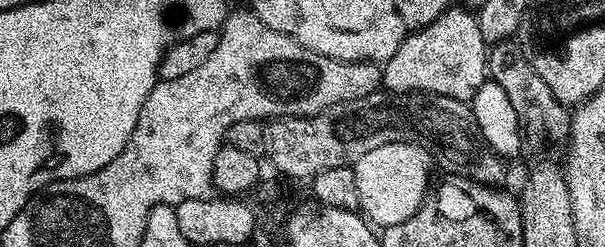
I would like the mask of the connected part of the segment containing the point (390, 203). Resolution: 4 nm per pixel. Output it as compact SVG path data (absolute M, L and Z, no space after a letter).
M391 143L370 149L366 157L356 162L354 170L358 181L360 211L377 228L383 229L406 221L419 207L424 206L429 194L428 178L434 172L434 164L428 150L419 143Z

